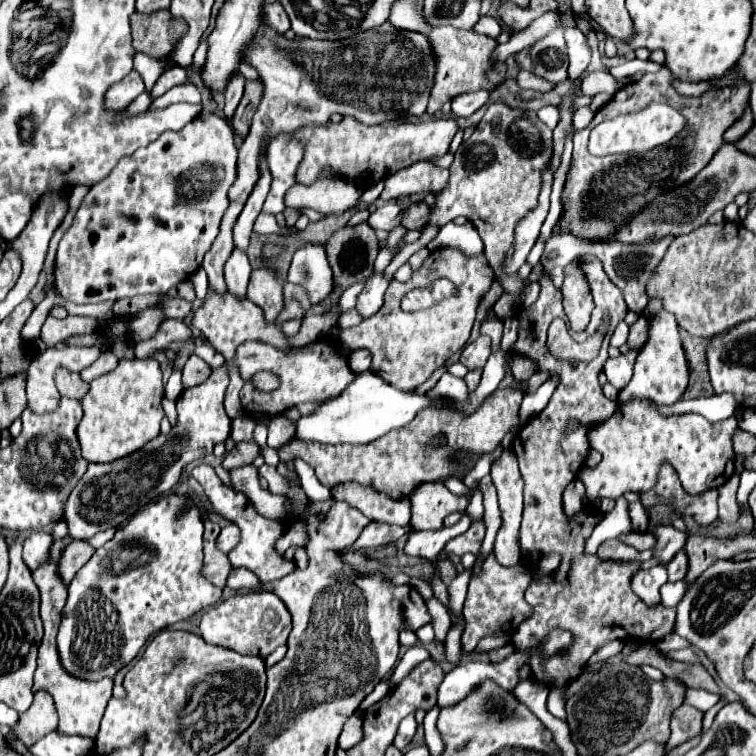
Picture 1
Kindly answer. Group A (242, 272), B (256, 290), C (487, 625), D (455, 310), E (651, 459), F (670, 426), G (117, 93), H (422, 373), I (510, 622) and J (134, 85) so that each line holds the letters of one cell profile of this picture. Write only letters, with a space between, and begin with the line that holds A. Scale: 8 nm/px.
A
B
C I
D H
E F
G J

